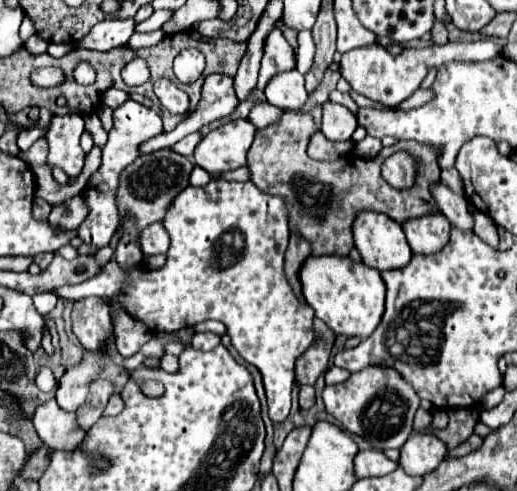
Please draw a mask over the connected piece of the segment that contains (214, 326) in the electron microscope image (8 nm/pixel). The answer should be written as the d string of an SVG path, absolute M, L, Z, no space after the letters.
M206 320L206 322L202 322L202 324L196 324L194 330L196 330L196 332L210 330L210 332L216 332L216 334L220 334L220 336L226 334L226 326L224 326L222 322L218 322L218 320Z

